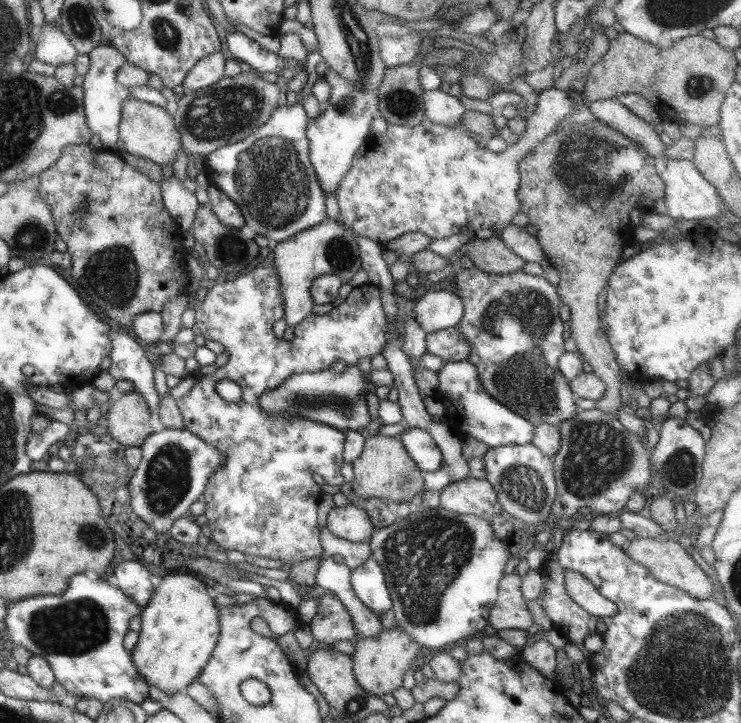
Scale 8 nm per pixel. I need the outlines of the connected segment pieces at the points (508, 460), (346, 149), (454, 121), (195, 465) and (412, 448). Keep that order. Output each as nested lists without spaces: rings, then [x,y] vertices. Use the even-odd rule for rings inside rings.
[[[528,444],[489,448],[482,459],[487,473],[485,478],[494,488],[497,500],[505,512],[526,522],[531,531],[551,520],[557,487],[553,460],[550,457],[545,456],[536,446]]]
[[[326,70],[324,78],[330,83],[331,95],[324,114],[314,118],[306,128],[309,140],[309,159],[325,196],[335,194],[341,180],[352,168],[353,158],[365,146],[368,131],[379,113],[377,94],[353,88],[349,80],[340,78],[333,70]]]
[[[441,91],[423,94],[425,118],[446,127],[457,127],[467,110],[458,97]]]
[[[158,427],[140,448],[143,458],[129,486],[132,510],[154,531],[169,533],[176,520],[189,514],[190,505],[202,500],[210,476],[224,464],[224,459],[186,428]]]
[[[408,426],[398,438],[418,468],[434,472],[443,465],[443,455],[427,430]]]

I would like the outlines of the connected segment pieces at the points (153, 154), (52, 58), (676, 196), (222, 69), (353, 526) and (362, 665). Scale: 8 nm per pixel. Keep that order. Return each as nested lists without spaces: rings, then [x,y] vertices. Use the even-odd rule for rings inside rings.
[[[126,96],[121,106],[122,118],[119,123],[119,138],[124,149],[135,157],[145,158],[159,164],[173,164],[178,149],[182,146],[180,136],[175,128],[173,119],[160,106],[155,106],[138,100],[136,97]]]
[[[44,23],[41,30],[35,35],[36,60],[60,66],[63,64],[74,63],[78,52],[68,36],[61,30],[61,25]]]
[[[666,158],[665,168],[659,173],[665,182],[665,198],[660,210],[674,220],[700,220],[724,214],[719,207],[719,194],[688,159]]]
[[[216,52],[198,61],[186,75],[183,86],[198,90],[198,88],[211,87],[222,77],[226,76],[226,62],[224,54]]]
[[[353,504],[332,509],[326,528],[337,538],[350,542],[370,540],[375,530],[367,512]]]
[[[397,625],[392,629],[383,628],[383,631],[373,638],[358,638],[355,651],[352,656],[355,679],[368,694],[380,697],[402,687],[402,678],[406,671],[417,667],[425,657],[422,646],[411,640]]]

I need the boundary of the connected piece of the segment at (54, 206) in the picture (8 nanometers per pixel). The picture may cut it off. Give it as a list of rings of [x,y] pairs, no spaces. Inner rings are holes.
[[[95,140],[75,145],[66,145],[62,148],[62,156],[48,169],[41,172],[40,185],[37,191],[42,195],[42,198],[47,202],[47,205],[51,208],[55,227],[59,236],[67,244],[67,252],[70,254],[72,260],[72,276],[78,280],[80,288],[88,292],[88,296],[116,322],[120,322],[122,328],[130,329],[131,322],[134,321],[135,316],[138,313],[143,312],[161,312],[164,303],[173,296],[180,293],[186,293],[189,288],[189,280],[187,275],[187,268],[184,265],[184,260],[190,255],[190,252],[182,244],[184,233],[180,230],[178,223],[174,220],[174,217],[166,210],[163,203],[161,184],[152,180],[149,176],[138,172],[138,169],[134,170],[120,155],[118,152],[105,150]],[[79,206],[87,206],[85,210],[87,213],[83,217],[75,217],[75,212]]]

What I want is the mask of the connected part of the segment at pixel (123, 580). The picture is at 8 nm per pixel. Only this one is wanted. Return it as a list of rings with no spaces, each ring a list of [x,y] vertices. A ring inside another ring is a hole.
[[[122,562],[116,566],[116,572],[113,575],[118,579],[117,588],[130,597],[138,607],[144,608],[150,603],[155,592],[150,580],[152,572],[148,572],[142,564]]]

